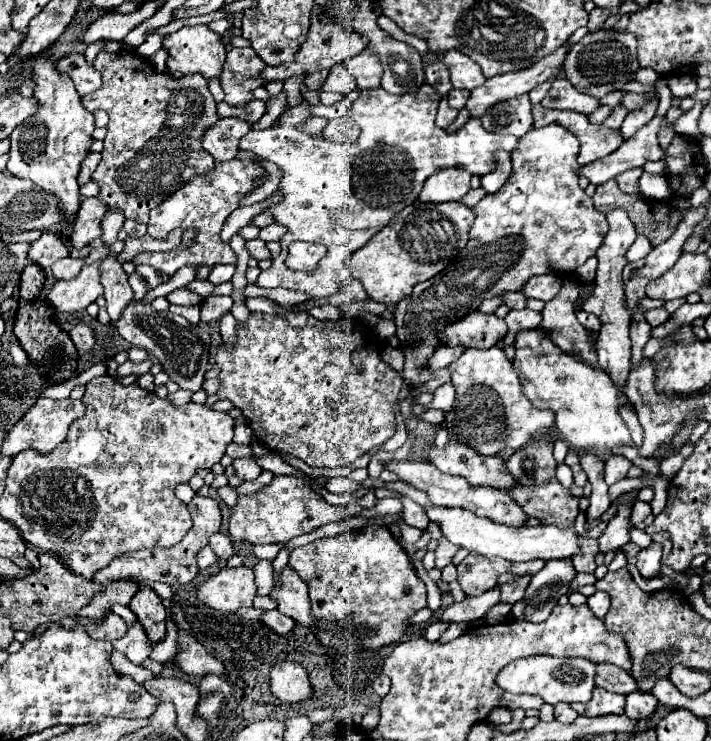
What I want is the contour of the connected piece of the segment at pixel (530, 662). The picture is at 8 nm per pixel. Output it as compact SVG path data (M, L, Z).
M529 656L515 660L507 664L499 676L497 684L505 692L511 694L535 694L541 696L547 704L559 704L559 702L587 702L591 698L591 692L595 688L595 664L583 658L551 658L551 656Z

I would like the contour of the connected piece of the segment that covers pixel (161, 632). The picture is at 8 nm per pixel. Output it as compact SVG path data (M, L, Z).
M141 584L139 592L131 600L129 608L133 610L133 614L137 616L137 622L145 628L147 638L153 644L157 644L165 638L165 616L167 616L167 612L165 612L161 598L153 592L153 588L149 588L147 584Z

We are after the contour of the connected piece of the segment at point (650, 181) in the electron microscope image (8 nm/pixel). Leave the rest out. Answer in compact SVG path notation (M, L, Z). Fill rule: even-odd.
M643 174L639 180L639 188L643 196L653 200L667 200L671 198L671 188L667 184L667 178L663 174Z

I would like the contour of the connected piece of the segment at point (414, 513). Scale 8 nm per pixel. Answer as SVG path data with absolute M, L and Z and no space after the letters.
M401 496L401 502L403 502L403 514L401 518L409 524L409 526L415 526L419 530L425 530L427 524L429 524L429 518L427 518L427 512L421 504L415 504L411 498L403 498Z

